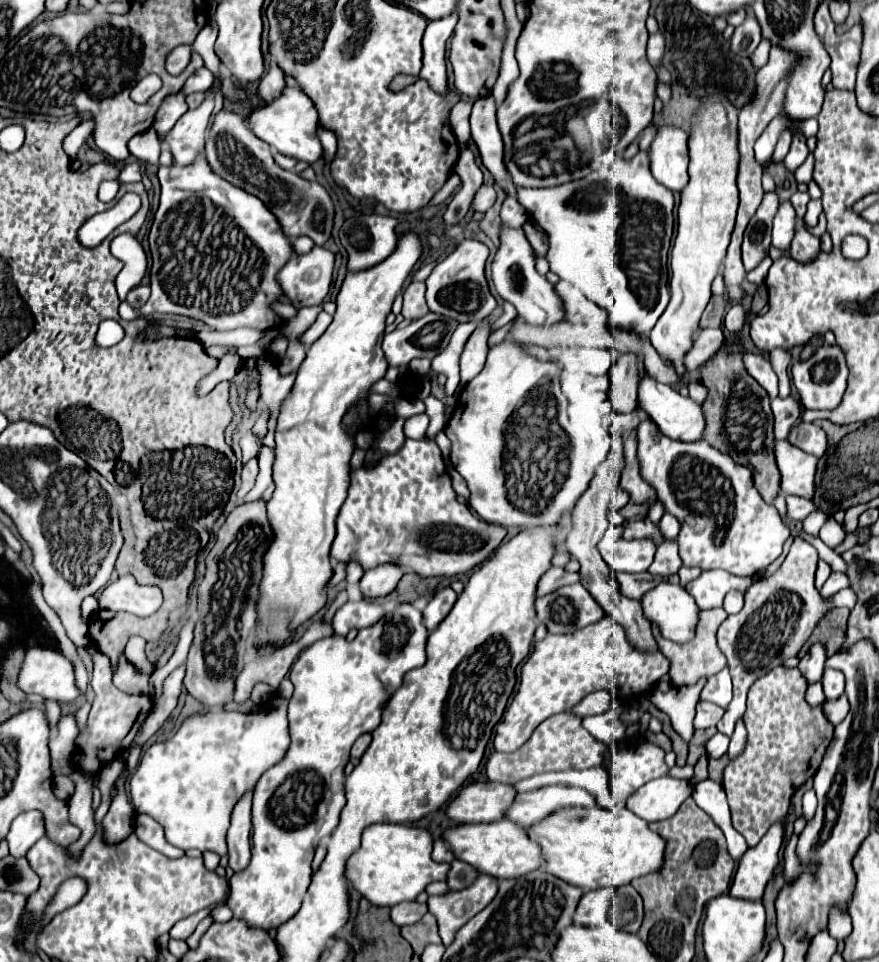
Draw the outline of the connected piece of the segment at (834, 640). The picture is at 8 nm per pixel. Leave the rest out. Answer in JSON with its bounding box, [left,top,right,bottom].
[799,608,849,656]

